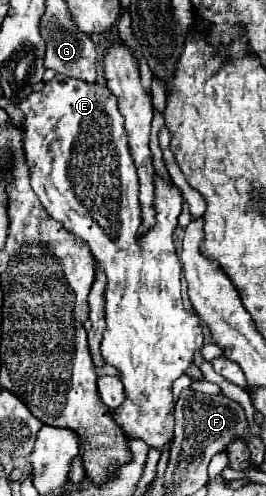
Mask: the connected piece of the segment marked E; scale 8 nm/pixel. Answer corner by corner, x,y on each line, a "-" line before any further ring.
56,77
48,81
44,89
26,97
26,101
22,101
18,107
24,113
24,151
34,193
52,219
60,221
66,231
78,235
90,245
96,267
102,269
108,279
104,293
108,327
104,331
100,351
106,363
120,371
126,391
126,401
112,411
112,417
128,437
140,437
150,447
162,449
162,445
172,439
174,429
174,417
170,415
172,383
186,373
186,369
192,365
194,353
204,345
200,317
194,311
186,311
182,305
182,267
172,241
172,233
178,225
178,215
184,205
182,191
170,179
154,173
156,223
150,227
150,231
140,235
138,229
142,227
142,217
138,201
138,175
128,153
126,129
118,109
118,99
108,91
106,85
86,83
74,77

